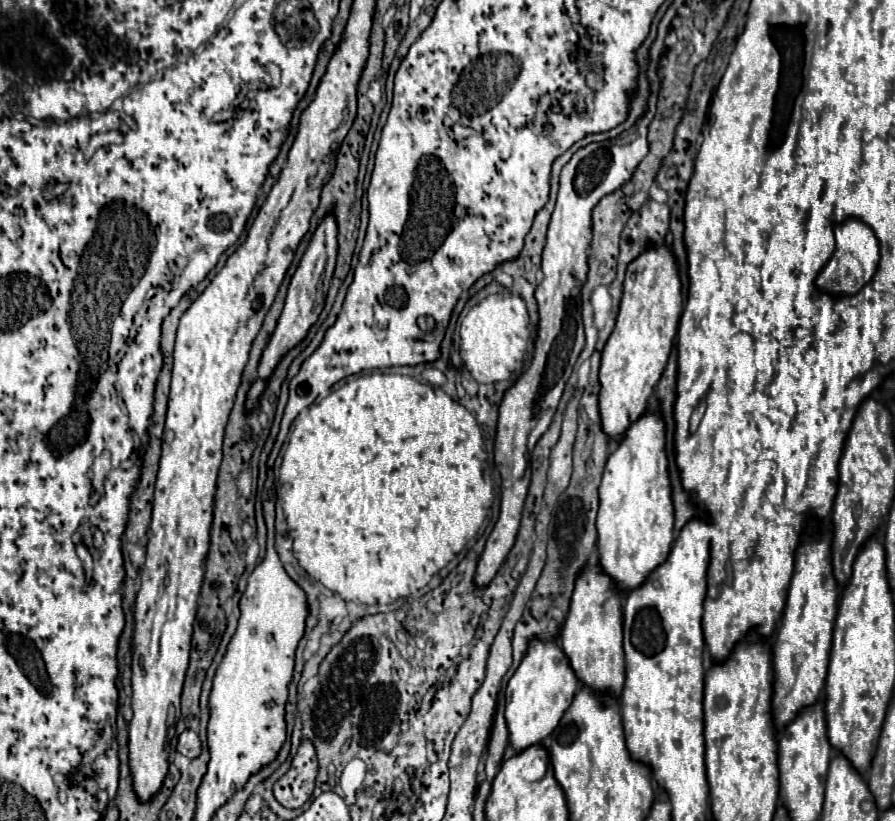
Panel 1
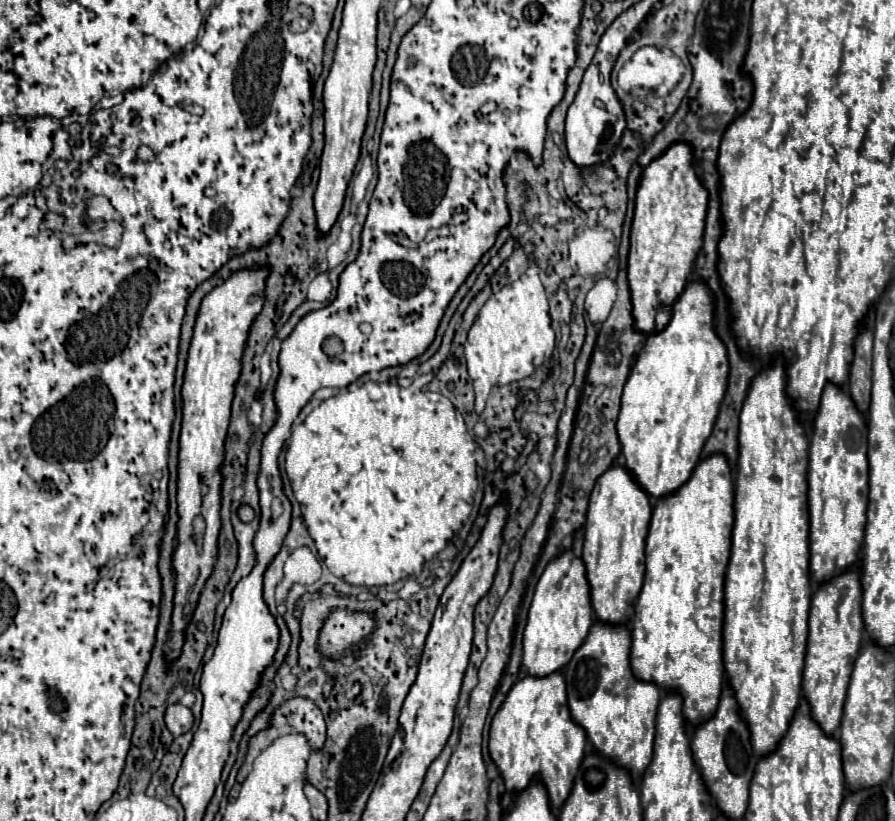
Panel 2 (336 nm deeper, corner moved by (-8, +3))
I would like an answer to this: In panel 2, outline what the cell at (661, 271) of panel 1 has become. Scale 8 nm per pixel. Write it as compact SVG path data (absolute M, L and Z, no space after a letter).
M675 143L643 171L637 191L627 267L635 331L659 333L671 321L671 305L683 293L703 245L705 211L707 191L693 171L691 149L685 143Z

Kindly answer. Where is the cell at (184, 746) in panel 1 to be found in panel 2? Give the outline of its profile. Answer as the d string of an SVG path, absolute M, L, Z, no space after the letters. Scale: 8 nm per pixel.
M179 703L167 707L167 711L165 711L165 725L175 737L187 733L193 727L193 723L195 723L195 717L193 717L191 709L187 709L187 707L179 705Z

